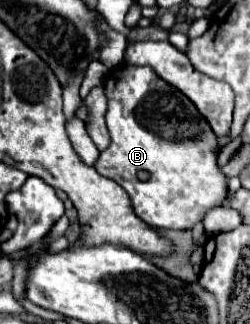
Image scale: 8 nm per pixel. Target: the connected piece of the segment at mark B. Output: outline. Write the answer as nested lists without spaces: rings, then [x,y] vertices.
[[[127,63],[111,69],[103,87],[107,93],[105,123],[111,135],[111,145],[99,155],[95,169],[99,175],[113,179],[127,191],[133,213],[141,221],[157,229],[191,229],[209,209],[229,203],[227,177],[217,167],[215,133],[179,89],[163,81],[151,67],[135,67]]]

